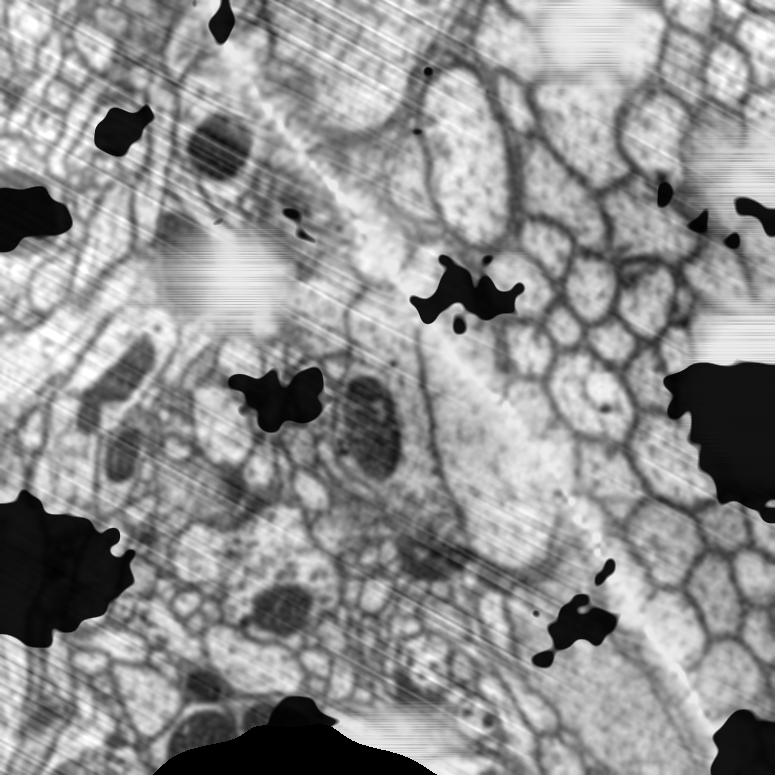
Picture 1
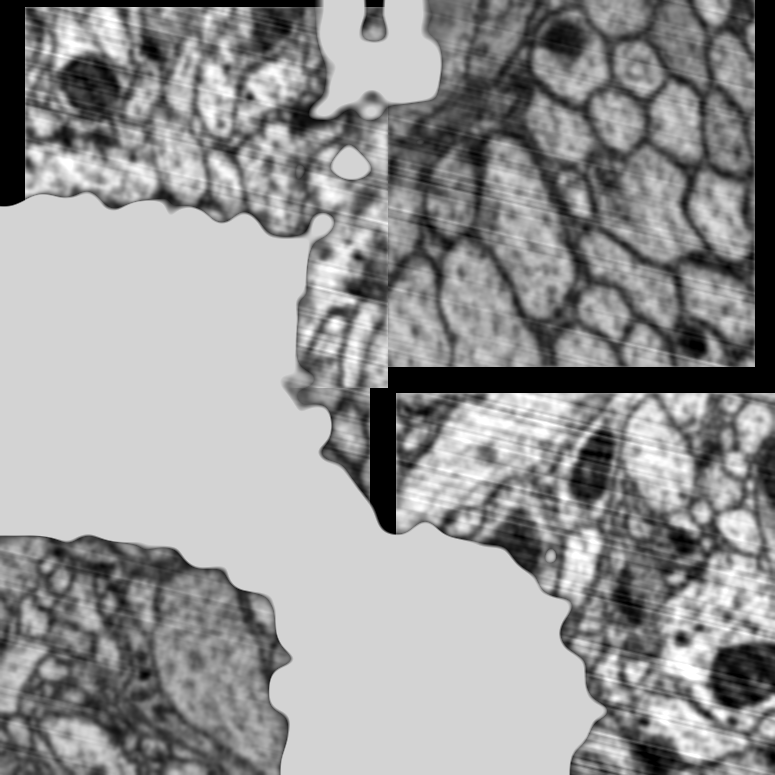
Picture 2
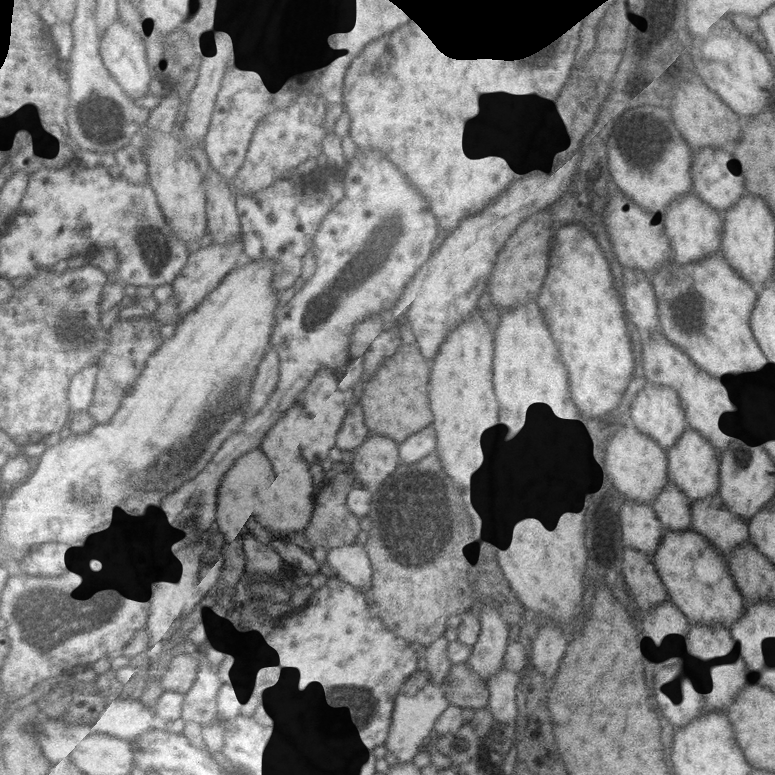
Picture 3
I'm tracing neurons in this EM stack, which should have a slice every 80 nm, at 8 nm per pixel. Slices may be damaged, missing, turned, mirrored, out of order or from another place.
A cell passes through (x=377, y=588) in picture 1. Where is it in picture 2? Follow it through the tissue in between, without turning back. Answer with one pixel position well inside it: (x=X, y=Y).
(x=34, y=621)

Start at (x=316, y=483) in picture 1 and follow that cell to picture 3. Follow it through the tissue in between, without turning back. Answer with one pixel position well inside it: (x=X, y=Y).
(x=352, y=564)

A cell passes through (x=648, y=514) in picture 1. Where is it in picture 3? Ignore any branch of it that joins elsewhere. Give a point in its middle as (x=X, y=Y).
(x=765, y=727)

